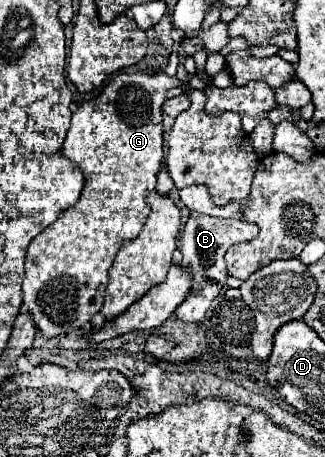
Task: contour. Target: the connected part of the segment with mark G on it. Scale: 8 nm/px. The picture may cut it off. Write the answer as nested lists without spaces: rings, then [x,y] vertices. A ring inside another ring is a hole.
[[[136,72],[136,74],[116,74],[116,76],[102,88],[104,92],[102,92],[100,96],[96,96],[96,98],[90,100],[90,102],[84,102],[84,104],[72,114],[72,124],[70,124],[70,128],[68,128],[68,134],[66,134],[62,152],[64,152],[72,162],[76,162],[76,164],[82,168],[86,182],[84,182],[80,200],[78,200],[72,208],[60,212],[58,220],[56,220],[52,226],[48,226],[44,232],[40,232],[40,234],[30,242],[30,246],[28,246],[28,250],[26,250],[26,274],[24,274],[22,283],[24,306],[28,308],[28,312],[32,314],[38,330],[40,330],[46,338],[54,338],[54,336],[58,336],[58,334],[82,334],[82,326],[84,326],[86,322],[90,322],[90,318],[92,318],[96,312],[100,312],[102,302],[104,302],[104,290],[106,290],[106,286],[108,286],[108,270],[110,270],[110,266],[112,266],[112,262],[114,262],[116,252],[120,250],[120,246],[124,244],[124,240],[134,240],[134,238],[140,234],[140,230],[142,230],[142,226],[144,226],[144,222],[146,222],[146,218],[148,218],[150,206],[148,206],[144,200],[146,200],[146,196],[156,188],[156,174],[158,174],[158,170],[160,170],[162,152],[164,152],[164,144],[162,144],[162,142],[164,142],[164,140],[162,140],[162,104],[164,104],[164,100],[166,100],[166,92],[168,92],[172,86],[178,86],[178,84],[182,84],[178,78],[168,78],[164,72],[158,72],[158,74],[152,74],[152,76],[146,76],[146,74],[142,74],[142,72]]]

